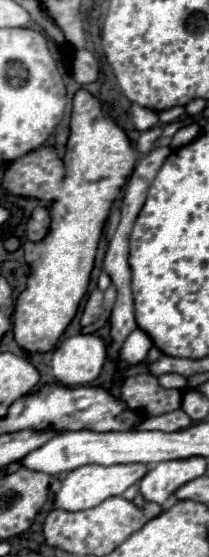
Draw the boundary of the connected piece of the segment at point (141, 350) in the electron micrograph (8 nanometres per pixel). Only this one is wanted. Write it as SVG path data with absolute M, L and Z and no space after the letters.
M136 328L136 330L126 338L126 342L124 342L122 350L120 350L118 366L120 366L120 368L128 368L128 366L136 366L136 364L144 362L150 346L152 346L152 340L148 338L148 334Z

